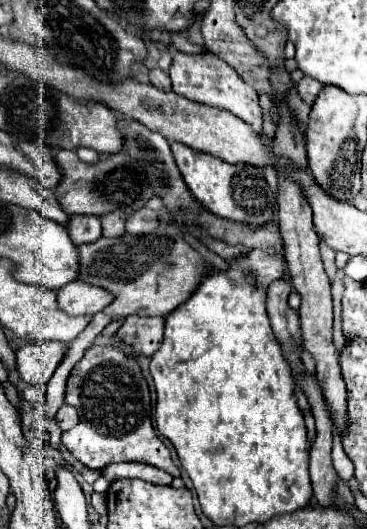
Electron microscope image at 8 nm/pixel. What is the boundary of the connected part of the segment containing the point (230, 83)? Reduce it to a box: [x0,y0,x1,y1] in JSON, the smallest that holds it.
[171,53,263,133]

